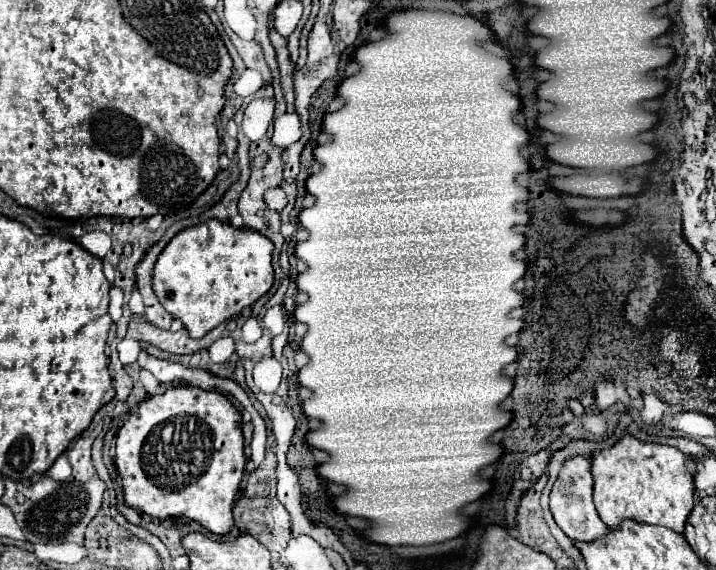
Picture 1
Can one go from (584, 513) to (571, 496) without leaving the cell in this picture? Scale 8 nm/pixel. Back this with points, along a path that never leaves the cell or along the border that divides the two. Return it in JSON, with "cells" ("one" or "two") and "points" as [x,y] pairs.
{"cells":"one","points":[[578,506]]}

